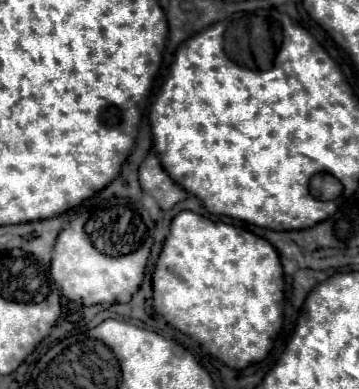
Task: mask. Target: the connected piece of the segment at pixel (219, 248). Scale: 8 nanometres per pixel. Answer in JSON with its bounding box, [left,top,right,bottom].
[152,211,293,369]

